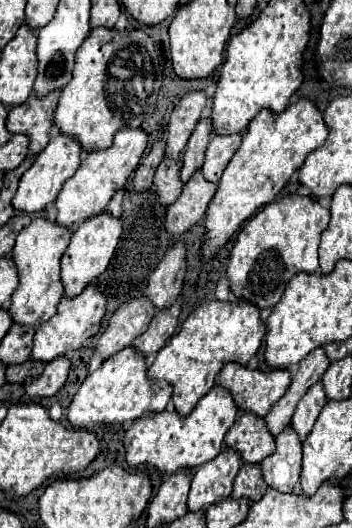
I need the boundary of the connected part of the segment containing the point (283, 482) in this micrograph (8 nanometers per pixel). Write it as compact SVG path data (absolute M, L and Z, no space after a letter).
M286 428L276 438L276 452L262 460L264 482L278 492L292 492L300 478L302 442L292 428Z

